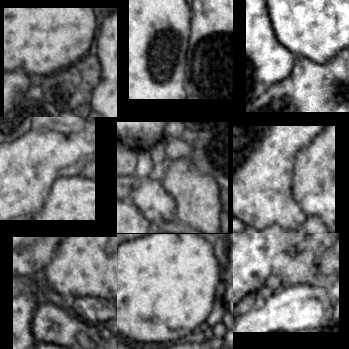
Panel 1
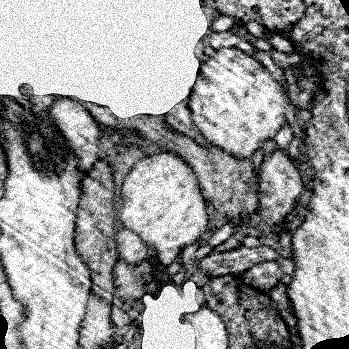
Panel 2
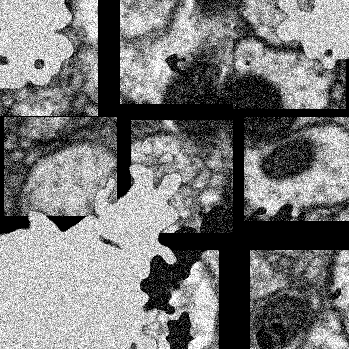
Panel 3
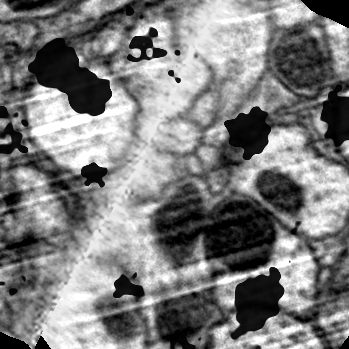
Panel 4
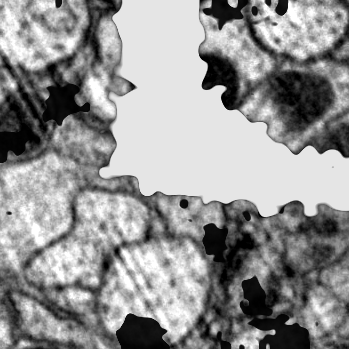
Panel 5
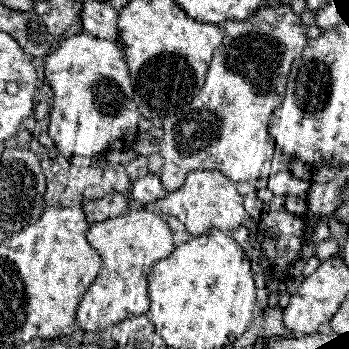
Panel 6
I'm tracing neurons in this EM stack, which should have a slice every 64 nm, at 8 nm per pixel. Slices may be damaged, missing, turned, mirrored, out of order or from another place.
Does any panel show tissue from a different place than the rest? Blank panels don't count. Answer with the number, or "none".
2

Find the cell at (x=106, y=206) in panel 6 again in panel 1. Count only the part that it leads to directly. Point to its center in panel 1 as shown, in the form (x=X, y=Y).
(x=121, y=187)

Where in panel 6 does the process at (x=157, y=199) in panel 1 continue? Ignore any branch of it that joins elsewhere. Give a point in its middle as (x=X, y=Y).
(x=145, y=190)

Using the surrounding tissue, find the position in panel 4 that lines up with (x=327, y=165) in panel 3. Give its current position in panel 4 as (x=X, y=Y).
(x=318, y=198)

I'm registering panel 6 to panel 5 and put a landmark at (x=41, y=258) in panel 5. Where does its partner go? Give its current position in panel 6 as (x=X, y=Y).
(x=86, y=305)

